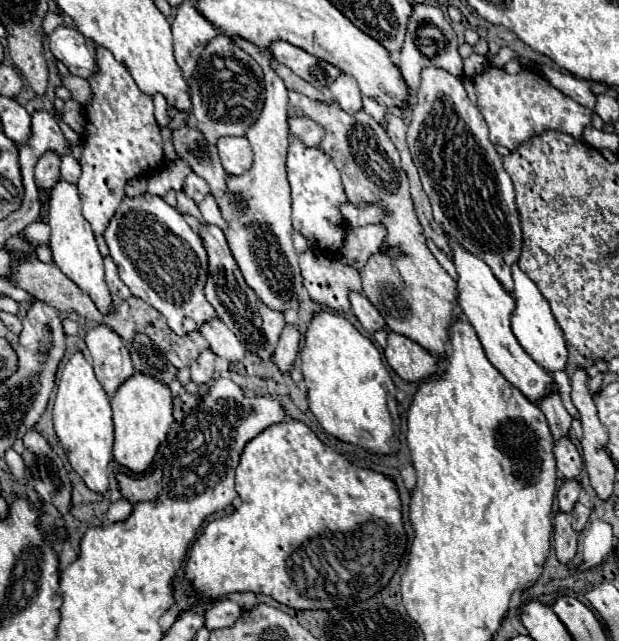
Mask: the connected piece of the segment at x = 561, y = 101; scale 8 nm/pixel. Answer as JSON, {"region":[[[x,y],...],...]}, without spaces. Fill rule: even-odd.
{"region":[[[488,67],[484,73],[474,77],[474,87],[478,95],[478,109],[484,115],[490,141],[494,145],[504,145],[514,151],[520,143],[528,141],[534,135],[540,135],[548,129],[562,131],[582,139],[582,131],[590,125],[594,111],[566,97],[562,91],[552,87],[542,75],[522,69],[516,75],[508,75],[498,67]]]}

